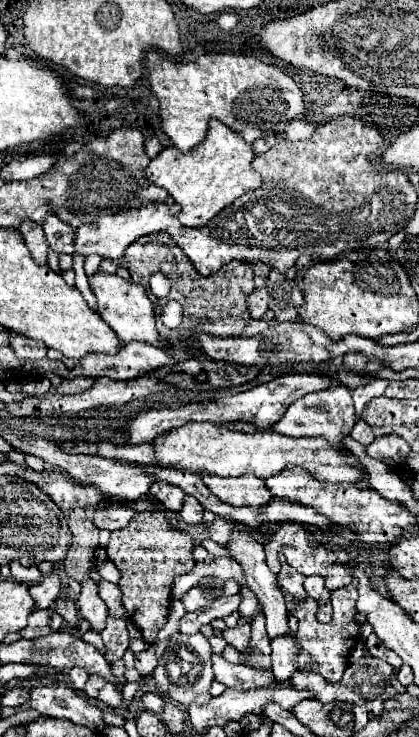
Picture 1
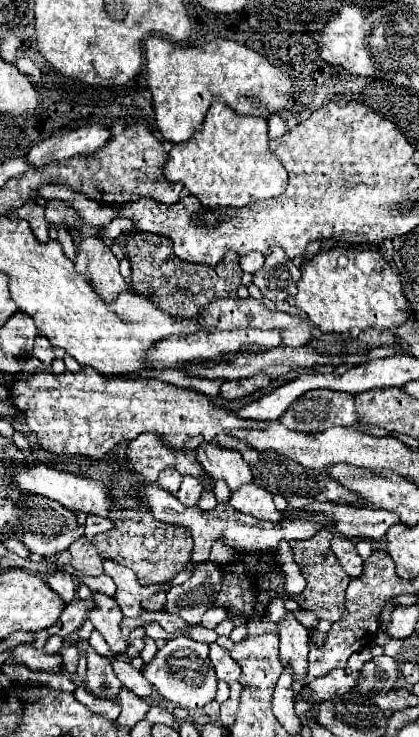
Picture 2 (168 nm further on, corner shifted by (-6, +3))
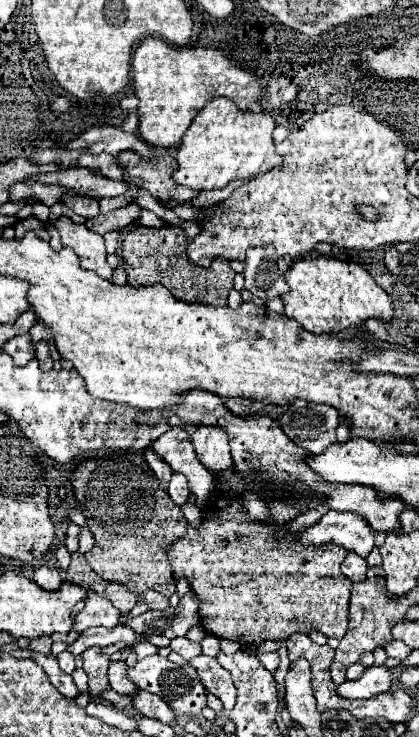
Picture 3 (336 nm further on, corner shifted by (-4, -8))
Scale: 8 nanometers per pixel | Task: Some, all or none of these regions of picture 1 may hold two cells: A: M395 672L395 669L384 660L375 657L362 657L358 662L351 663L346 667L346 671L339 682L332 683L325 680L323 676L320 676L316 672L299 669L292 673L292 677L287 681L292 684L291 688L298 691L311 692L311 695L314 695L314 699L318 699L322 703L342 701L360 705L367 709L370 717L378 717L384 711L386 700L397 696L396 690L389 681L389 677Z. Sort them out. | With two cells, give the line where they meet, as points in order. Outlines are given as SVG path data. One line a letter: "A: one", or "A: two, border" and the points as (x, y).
A: one

